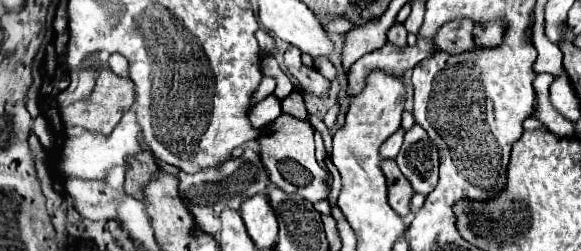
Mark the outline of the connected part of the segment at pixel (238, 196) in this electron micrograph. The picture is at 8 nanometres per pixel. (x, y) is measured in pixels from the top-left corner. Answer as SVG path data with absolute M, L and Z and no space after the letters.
M249 143L245 145L245 153L237 159L231 159L221 165L221 169L205 169L203 173L187 175L179 173L179 193L181 199L185 201L193 221L195 221L195 231L197 233L207 233L207 235L217 235L221 231L221 211L223 209L239 209L241 203L257 193L263 193L269 185L269 177L265 167L261 165L257 145Z

